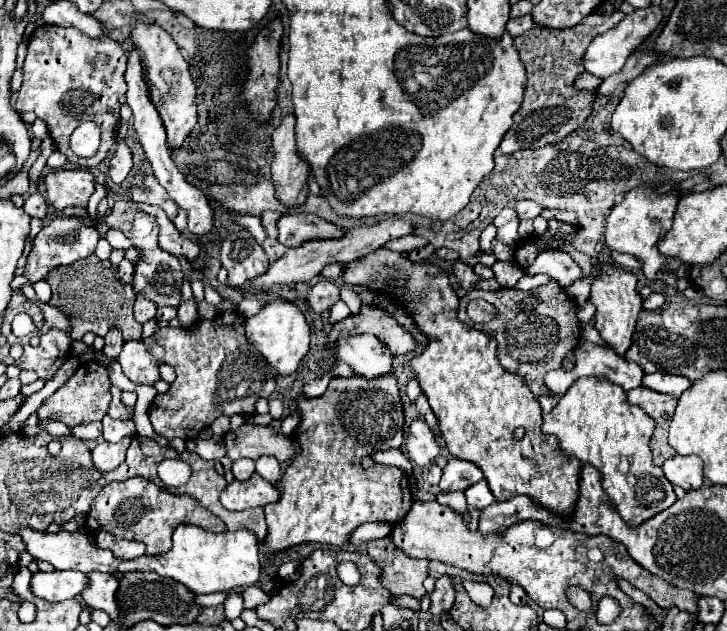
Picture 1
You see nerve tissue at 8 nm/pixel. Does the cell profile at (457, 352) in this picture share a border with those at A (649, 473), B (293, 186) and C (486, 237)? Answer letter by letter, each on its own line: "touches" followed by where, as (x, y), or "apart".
A: touches (558, 443)
B: apart
C: apart

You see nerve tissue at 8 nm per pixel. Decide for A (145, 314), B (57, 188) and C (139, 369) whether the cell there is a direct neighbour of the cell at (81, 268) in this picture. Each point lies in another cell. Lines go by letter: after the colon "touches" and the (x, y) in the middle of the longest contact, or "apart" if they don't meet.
A: touches (133, 314)
B: apart
C: touches (131, 339)

